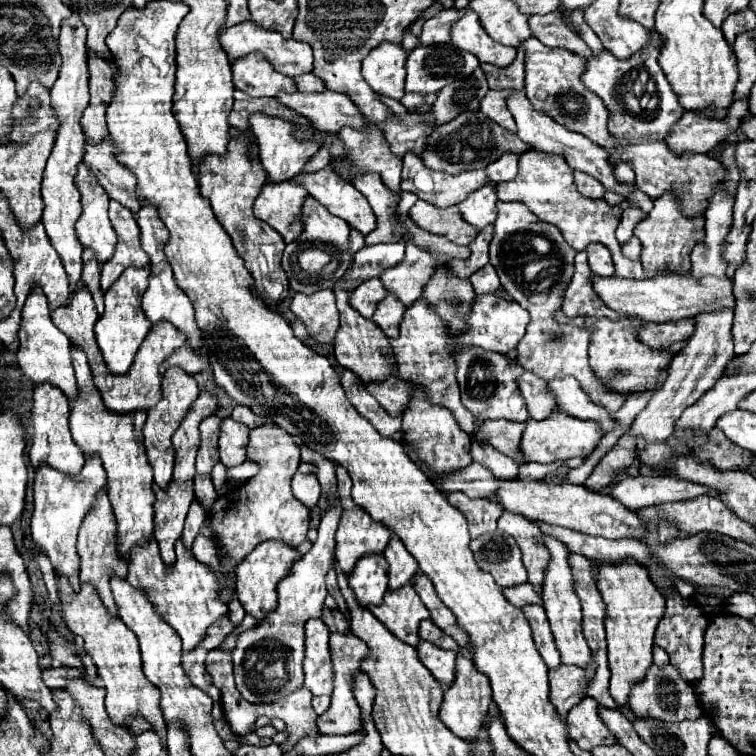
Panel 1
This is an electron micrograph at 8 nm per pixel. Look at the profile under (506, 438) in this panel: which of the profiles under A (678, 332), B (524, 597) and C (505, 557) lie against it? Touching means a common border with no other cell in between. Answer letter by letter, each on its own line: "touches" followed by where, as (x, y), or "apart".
A: apart
B: apart
C: apart

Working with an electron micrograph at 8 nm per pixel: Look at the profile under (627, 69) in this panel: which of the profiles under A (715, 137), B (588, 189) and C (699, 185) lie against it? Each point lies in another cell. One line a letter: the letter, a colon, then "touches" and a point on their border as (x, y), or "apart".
A: touches (672, 125)
B: apart
C: touches (638, 140)

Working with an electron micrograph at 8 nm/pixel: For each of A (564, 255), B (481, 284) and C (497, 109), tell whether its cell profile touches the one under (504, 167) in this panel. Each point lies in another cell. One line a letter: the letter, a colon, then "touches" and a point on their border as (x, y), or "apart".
A: apart
B: apart
C: apart

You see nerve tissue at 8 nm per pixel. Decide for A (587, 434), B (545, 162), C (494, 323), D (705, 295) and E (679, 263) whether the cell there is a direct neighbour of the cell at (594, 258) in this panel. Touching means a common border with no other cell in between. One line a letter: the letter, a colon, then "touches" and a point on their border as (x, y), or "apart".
A: apart
B: touches (607, 249)
C: apart
D: touches (604, 276)
E: apart

